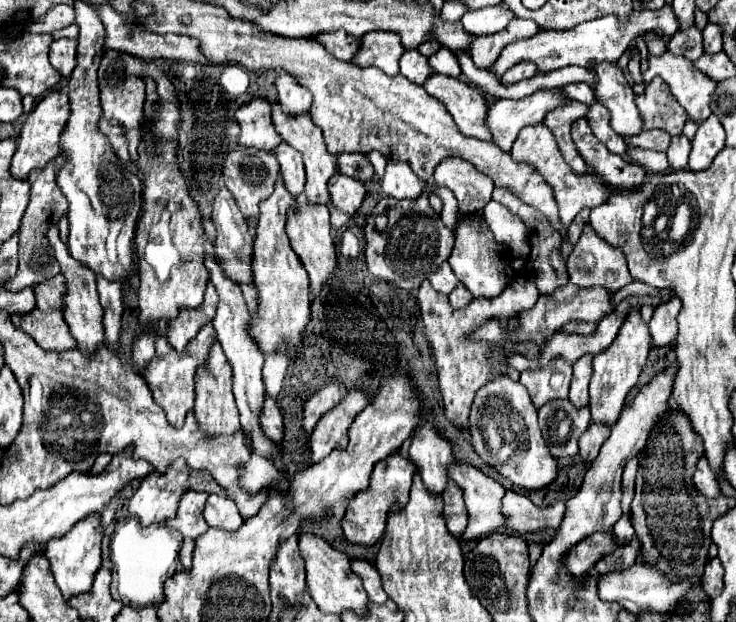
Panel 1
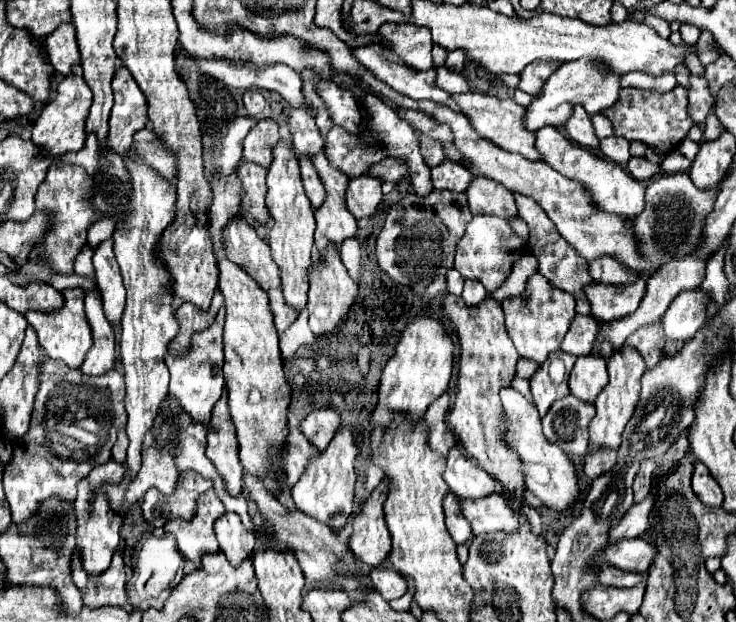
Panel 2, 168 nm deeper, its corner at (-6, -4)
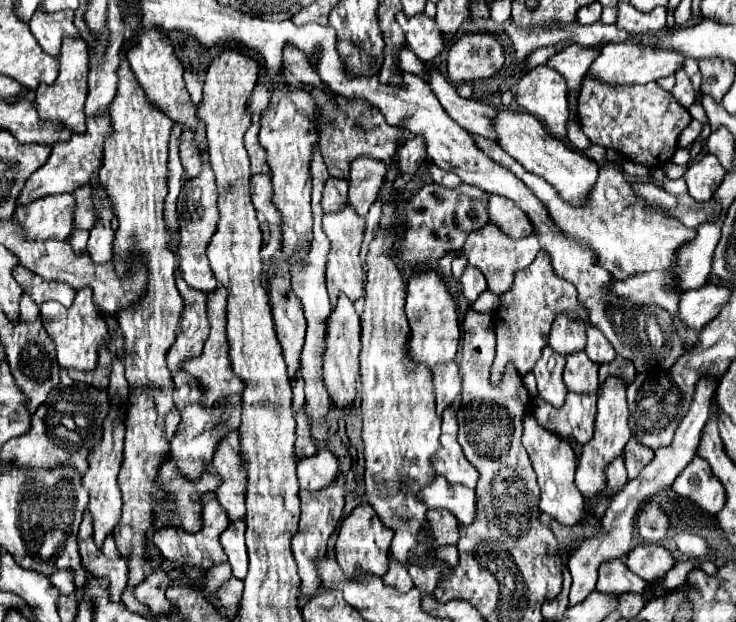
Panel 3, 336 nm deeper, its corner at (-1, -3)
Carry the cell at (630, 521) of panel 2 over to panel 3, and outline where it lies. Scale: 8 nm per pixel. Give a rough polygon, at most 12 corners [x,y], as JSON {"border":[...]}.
{"border":[[701,381],[673,443],[609,503],[569,557],[569,605],[595,589],[603,561],[625,557],[643,501],[695,457],[719,381]]}

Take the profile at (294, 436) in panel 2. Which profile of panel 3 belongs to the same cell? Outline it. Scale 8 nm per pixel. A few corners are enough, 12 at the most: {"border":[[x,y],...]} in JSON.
{"border":[[329,449],[297,461],[301,489],[325,489],[339,477]]}

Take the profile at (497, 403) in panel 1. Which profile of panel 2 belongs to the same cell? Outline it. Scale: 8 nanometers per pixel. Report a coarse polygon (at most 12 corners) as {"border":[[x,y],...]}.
{"border":[[502,388],[524,486],[552,510],[580,496],[574,464],[544,438],[540,416]]}

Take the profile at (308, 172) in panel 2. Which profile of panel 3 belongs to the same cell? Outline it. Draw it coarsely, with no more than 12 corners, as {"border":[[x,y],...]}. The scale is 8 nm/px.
{"border":[[329,179],[323,191],[323,211],[335,213],[349,205],[347,181]]}

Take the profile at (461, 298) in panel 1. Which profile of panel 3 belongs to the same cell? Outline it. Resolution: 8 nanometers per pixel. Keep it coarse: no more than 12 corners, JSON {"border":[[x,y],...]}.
{"border":[[473,265],[463,271],[463,295],[473,303],[487,289],[483,273]]}

